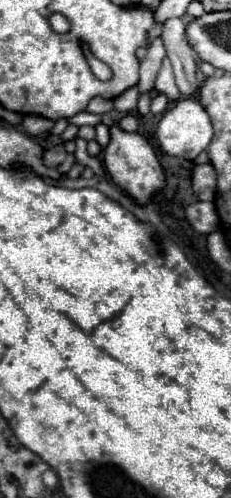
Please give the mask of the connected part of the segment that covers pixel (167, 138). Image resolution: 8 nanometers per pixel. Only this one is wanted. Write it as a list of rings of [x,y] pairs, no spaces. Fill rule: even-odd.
[[[195,99],[173,103],[157,125],[157,141],[167,155],[193,161],[211,141],[213,127],[207,111]]]

